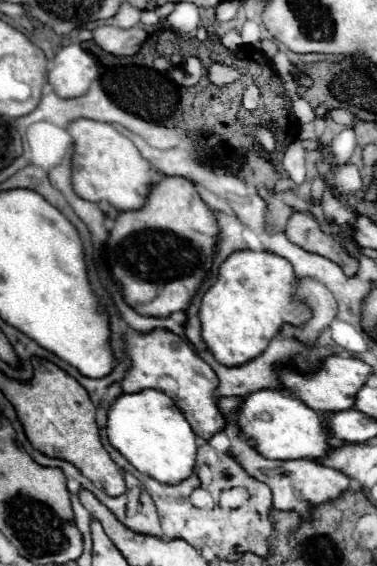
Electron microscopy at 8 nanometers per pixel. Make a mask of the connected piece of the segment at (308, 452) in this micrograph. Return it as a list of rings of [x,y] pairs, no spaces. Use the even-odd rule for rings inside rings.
[[[261,389],[243,397],[239,403],[237,427],[247,441],[255,443],[255,451],[267,459],[321,459],[329,451],[329,433],[325,427],[325,417],[281,389]]]

